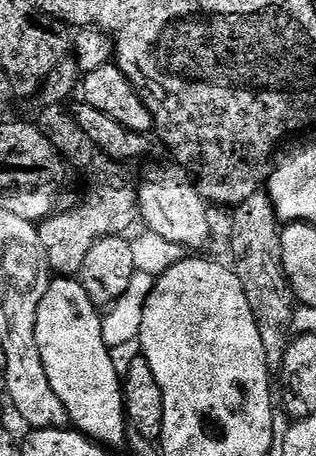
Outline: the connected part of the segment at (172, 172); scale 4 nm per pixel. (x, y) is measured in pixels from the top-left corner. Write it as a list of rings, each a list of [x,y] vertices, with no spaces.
[[[176,163],[168,164],[151,166],[145,182],[137,185],[140,212],[149,216],[148,228],[167,239],[167,243],[175,243],[186,250],[193,249],[189,251],[201,251],[213,237],[213,225],[209,222],[210,206],[188,171]]]

